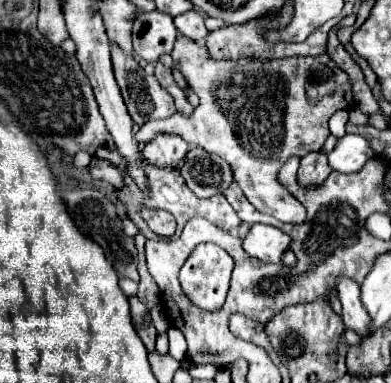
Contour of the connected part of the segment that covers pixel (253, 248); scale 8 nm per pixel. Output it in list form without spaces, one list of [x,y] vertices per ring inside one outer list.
[[[262,223],[252,225],[248,237],[244,239],[244,251],[264,263],[280,263],[288,247],[290,239],[284,231]]]

